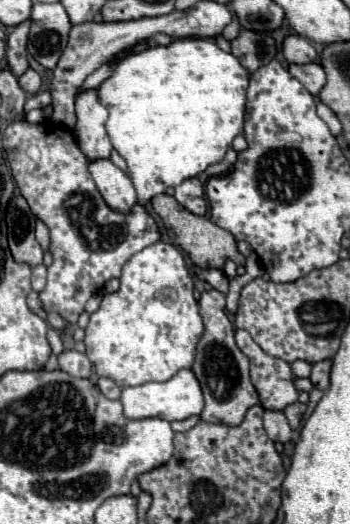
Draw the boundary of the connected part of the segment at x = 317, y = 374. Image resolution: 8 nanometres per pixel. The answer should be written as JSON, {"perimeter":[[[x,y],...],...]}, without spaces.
{"perimeter":[[[324,359],[324,361],[318,361],[312,365],[312,375],[310,375],[310,381],[314,383],[314,387],[318,389],[328,389],[330,385],[330,369],[332,369],[332,361],[330,359]]]}

